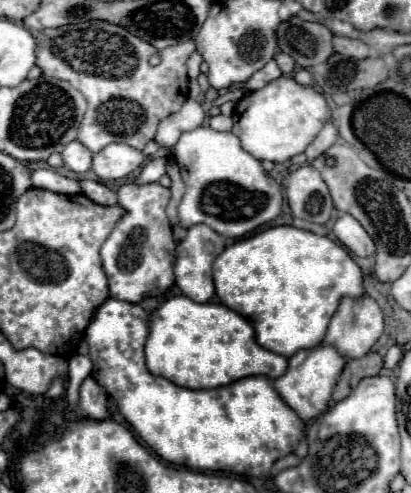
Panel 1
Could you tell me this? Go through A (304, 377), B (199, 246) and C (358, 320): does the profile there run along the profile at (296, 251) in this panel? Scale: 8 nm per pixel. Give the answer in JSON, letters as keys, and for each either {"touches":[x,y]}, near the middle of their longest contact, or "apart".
{"A":{"touches":[304,348]},"B":{"touches":[212,268]},"C":{"touches":[337,310]}}

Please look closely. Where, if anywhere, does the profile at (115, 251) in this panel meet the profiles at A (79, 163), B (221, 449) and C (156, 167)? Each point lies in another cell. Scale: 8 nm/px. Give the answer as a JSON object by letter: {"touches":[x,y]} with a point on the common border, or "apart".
{"A":"apart","B":{"touches":[122,299]},"C":{"touches":[145,183]}}

